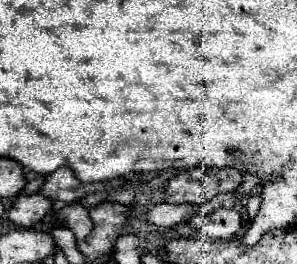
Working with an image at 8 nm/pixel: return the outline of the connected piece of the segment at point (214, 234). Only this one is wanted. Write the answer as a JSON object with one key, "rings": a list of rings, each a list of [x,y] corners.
{"rings":[[[220,208],[206,216],[196,216],[190,222],[208,240],[230,240],[242,228],[242,214],[236,208]]]}

